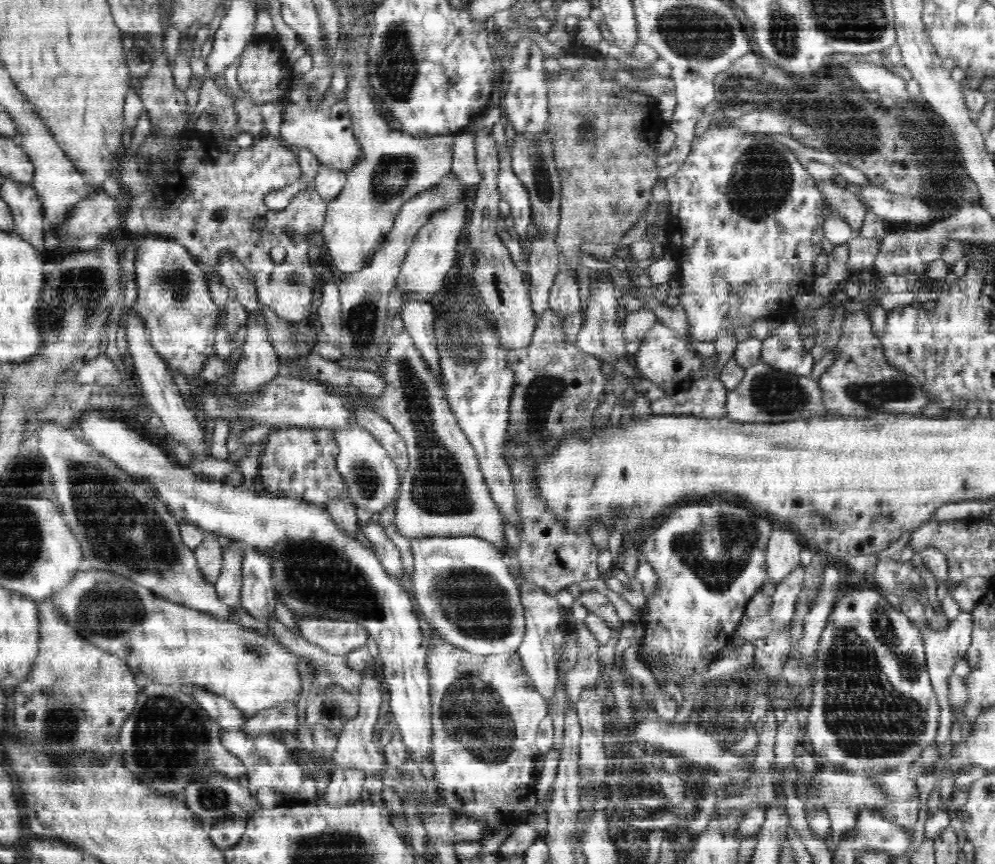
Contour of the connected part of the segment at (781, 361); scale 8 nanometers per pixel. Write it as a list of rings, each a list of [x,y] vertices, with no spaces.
[[[796,321],[782,324],[775,330],[774,336],[762,342],[760,362],[778,370],[809,377],[815,362],[810,352],[804,348],[800,332],[801,327]]]

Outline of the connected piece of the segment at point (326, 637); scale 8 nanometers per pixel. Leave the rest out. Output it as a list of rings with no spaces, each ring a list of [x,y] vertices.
[[[296,616],[297,634],[321,646],[328,654],[345,655],[367,644],[367,630],[354,620]]]

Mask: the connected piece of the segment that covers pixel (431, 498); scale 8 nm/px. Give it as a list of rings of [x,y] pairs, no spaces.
[[[404,329],[393,335],[388,356],[383,356],[385,387],[378,398],[374,397],[373,409],[382,415],[404,440],[409,456],[408,470],[401,477],[399,497],[395,504],[396,530],[408,539],[424,537],[476,535],[491,542],[506,559],[504,551],[504,526],[502,515],[492,500],[485,483],[476,451],[458,426],[456,415],[450,410],[445,391],[434,379],[422,354],[414,346],[410,334]]]

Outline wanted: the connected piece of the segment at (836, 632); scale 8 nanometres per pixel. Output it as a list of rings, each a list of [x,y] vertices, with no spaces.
[[[866,586],[848,590],[846,596],[838,598],[833,609],[819,640],[813,674],[808,738],[816,754],[842,766],[845,771],[860,774],[883,774],[898,769],[905,762],[913,763],[936,740],[941,713],[926,667],[919,627],[903,612],[892,610],[879,590]]]

